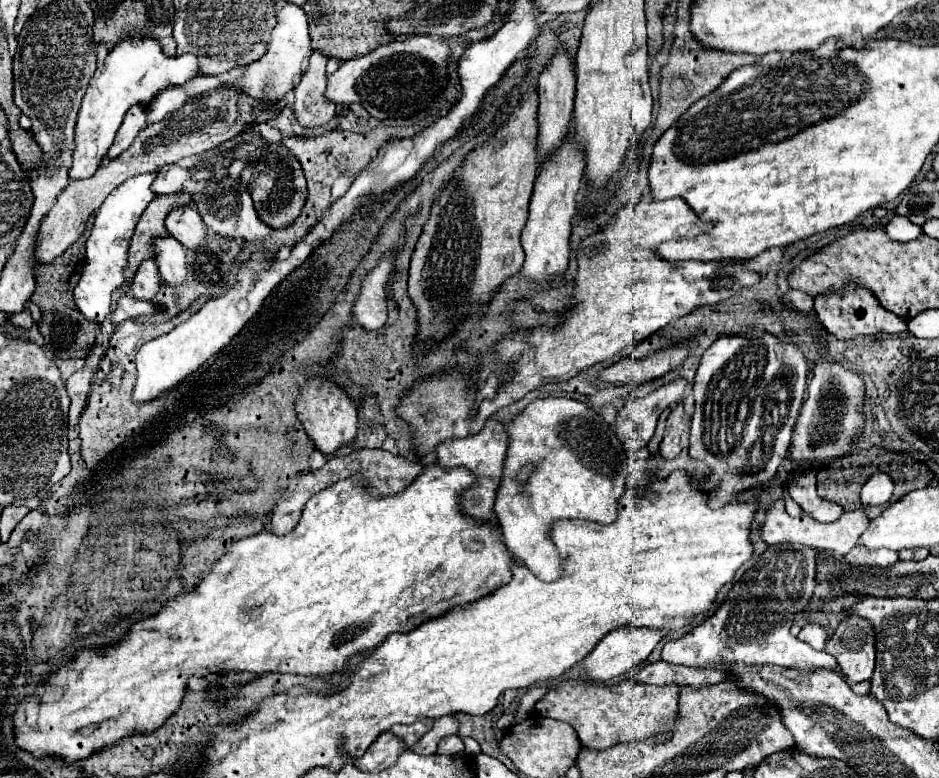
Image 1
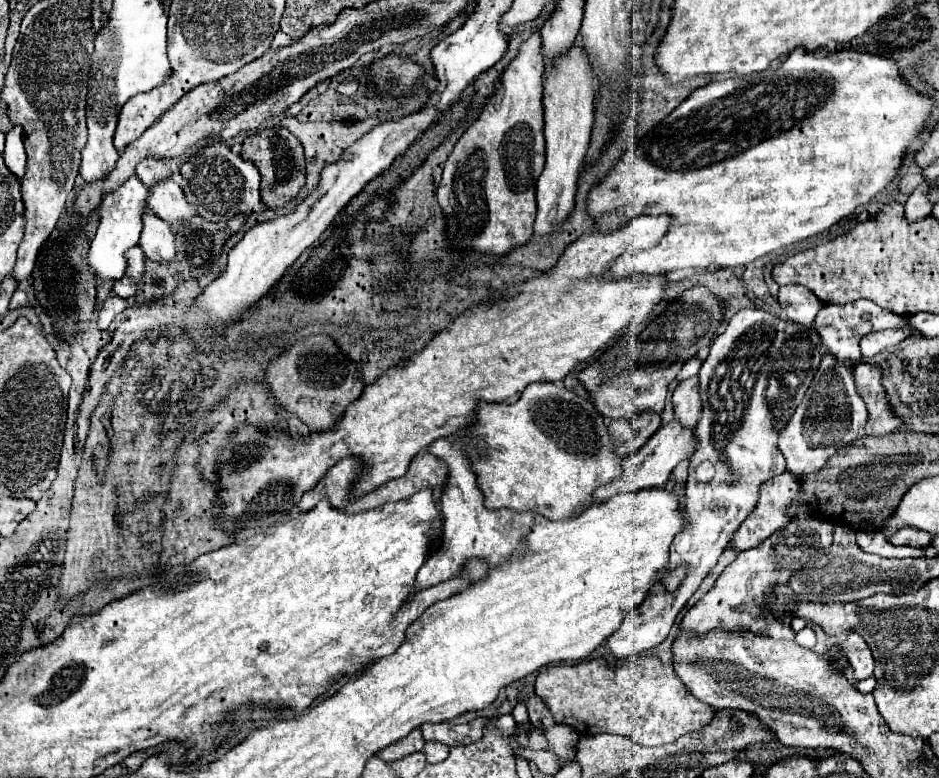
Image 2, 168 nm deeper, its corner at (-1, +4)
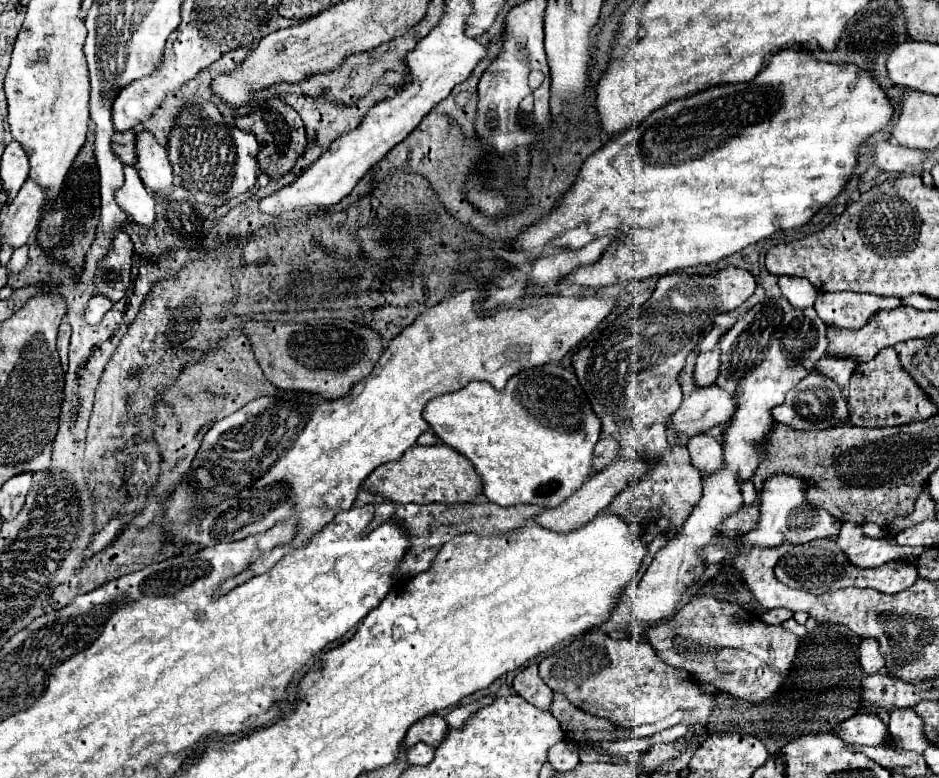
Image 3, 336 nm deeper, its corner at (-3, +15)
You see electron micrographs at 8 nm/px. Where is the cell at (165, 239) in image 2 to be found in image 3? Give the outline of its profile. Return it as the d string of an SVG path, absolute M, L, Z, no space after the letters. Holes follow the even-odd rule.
M124 166L124 184L116 190L116 204L128 212L128 216L142 226L152 226L154 212L154 194L148 192L138 176L138 170L132 166Z

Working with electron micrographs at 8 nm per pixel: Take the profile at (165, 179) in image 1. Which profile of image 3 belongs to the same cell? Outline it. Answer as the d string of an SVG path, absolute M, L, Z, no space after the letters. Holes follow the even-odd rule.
M114 132L112 136L112 150L124 164L136 164L136 152L134 152L134 132Z

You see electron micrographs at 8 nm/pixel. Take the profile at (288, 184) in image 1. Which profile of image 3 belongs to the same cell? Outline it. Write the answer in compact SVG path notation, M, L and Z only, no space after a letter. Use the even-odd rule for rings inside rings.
M280 96L264 100L262 106L256 108L252 114L236 116L234 122L236 122L236 128L256 134L258 144L260 144L258 164L260 164L260 170L266 172L270 178L284 176L288 170L292 170L296 160L304 154L304 148L306 148L304 124L302 124L300 116L296 114L296 110L292 110L288 104L284 104L284 100Z

